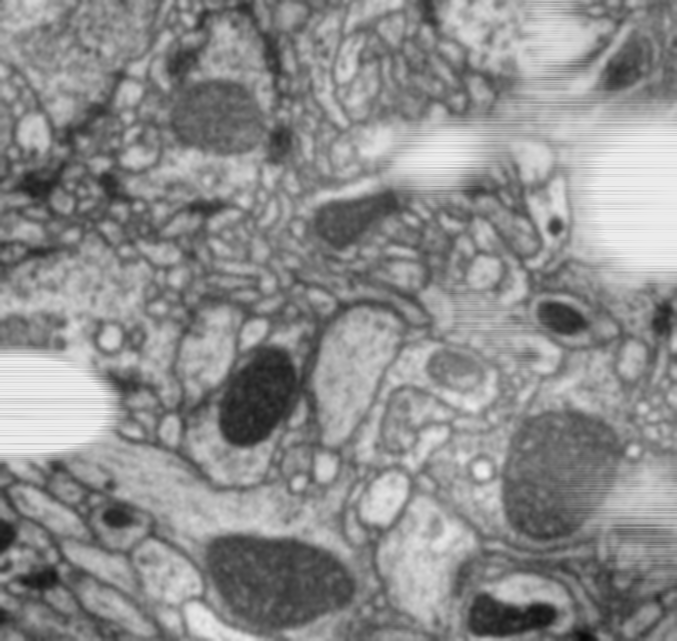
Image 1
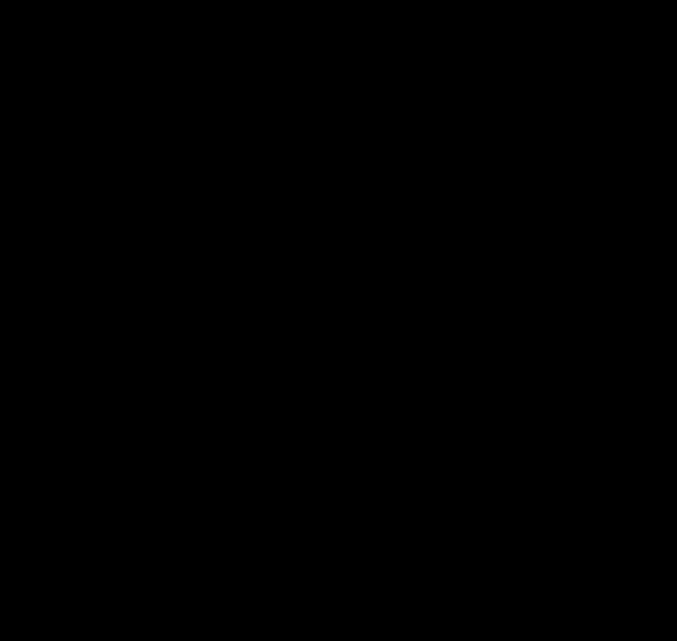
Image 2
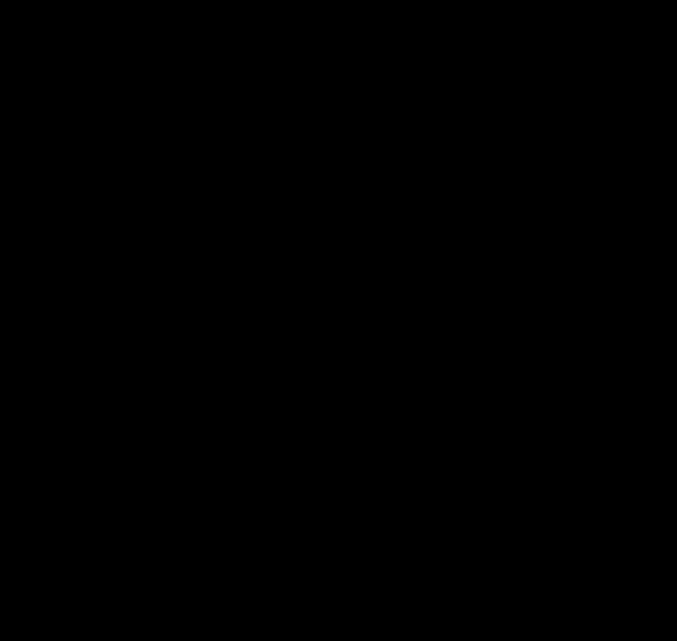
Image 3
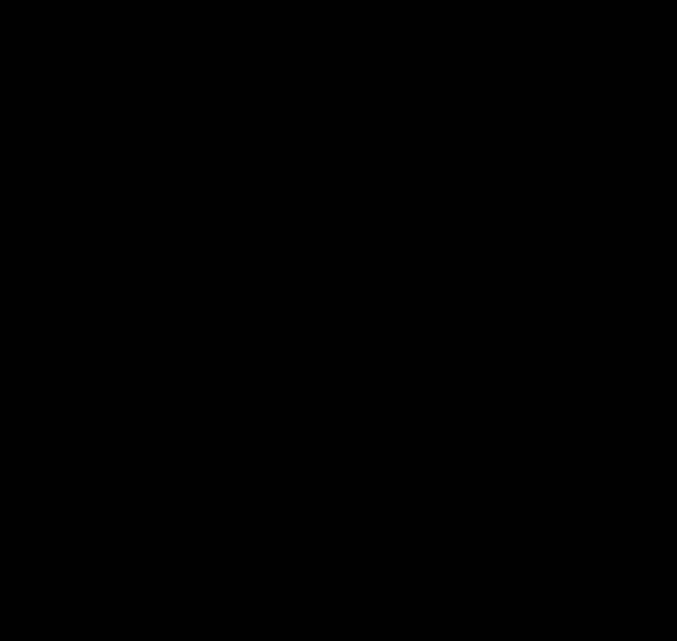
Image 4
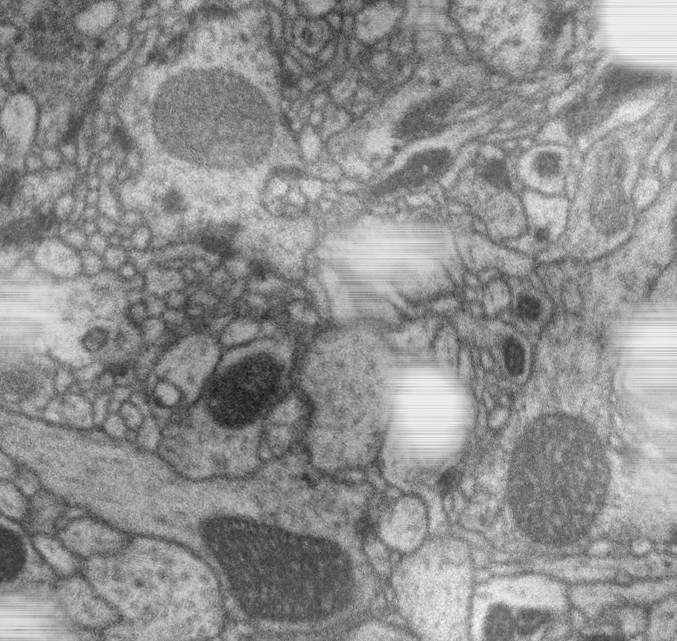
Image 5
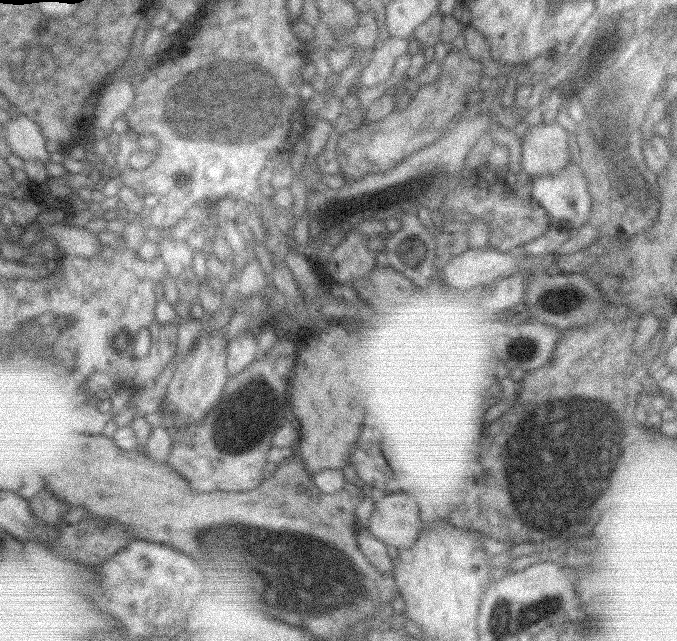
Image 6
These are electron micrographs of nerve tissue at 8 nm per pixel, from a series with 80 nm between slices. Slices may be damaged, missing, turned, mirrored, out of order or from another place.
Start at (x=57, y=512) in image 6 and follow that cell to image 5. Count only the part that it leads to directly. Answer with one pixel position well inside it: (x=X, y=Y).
(x=46, y=507)

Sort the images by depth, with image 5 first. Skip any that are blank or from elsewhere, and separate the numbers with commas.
5, 6, 1

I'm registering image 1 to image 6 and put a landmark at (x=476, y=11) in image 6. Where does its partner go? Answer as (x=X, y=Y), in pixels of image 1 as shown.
(x=448, y=12)

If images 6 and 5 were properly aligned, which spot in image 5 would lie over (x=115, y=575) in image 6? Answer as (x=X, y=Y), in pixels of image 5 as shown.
(x=139, y=575)

